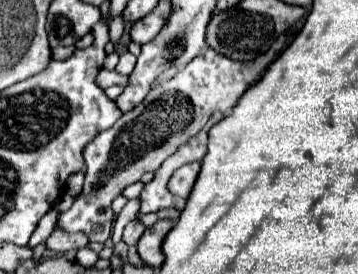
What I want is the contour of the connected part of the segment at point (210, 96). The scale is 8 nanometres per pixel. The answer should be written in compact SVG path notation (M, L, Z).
M272 46L266 54L262 54L262 58L250 62L250 66L242 66L240 62L230 62L228 58L222 58L222 54L208 50L204 56L196 56L174 78L152 88L144 98L144 104L122 114L112 128L88 142L84 150L84 190L74 198L74 204L58 216L56 228L64 232L84 232L90 242L106 242L114 216L110 202L122 194L126 186L138 182L144 172L156 172L170 154L202 130L212 112L226 112L232 108L244 90L262 78L264 70L278 54L280 46Z

